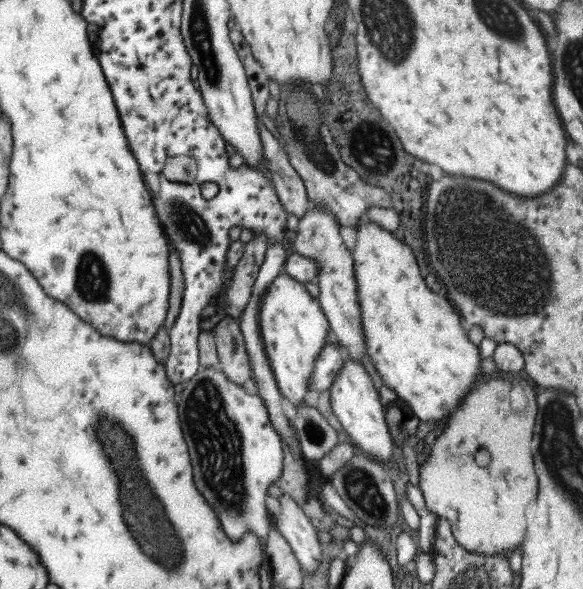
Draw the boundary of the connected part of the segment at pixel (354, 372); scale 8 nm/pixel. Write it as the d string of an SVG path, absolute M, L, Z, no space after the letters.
M346 356L341 371L331 382L330 404L355 446L355 450L372 456L383 466L392 456L394 438L385 419L385 406L381 403L379 392L374 387L366 369L359 362Z

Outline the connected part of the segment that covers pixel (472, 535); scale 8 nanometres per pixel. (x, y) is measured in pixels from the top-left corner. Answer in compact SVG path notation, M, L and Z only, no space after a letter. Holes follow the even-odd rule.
M499 374L487 376L460 401L455 411L443 424L442 434L436 437L430 455L419 464L419 487L430 513L444 517L450 522L456 543L472 554L507 557L524 542L524 510L536 496L536 472L532 466L532 454L528 452L538 412L536 393L532 386L515 374L499 378ZM520 392L527 396L526 406L520 404ZM484 450L490 460L480 466L476 454Z

